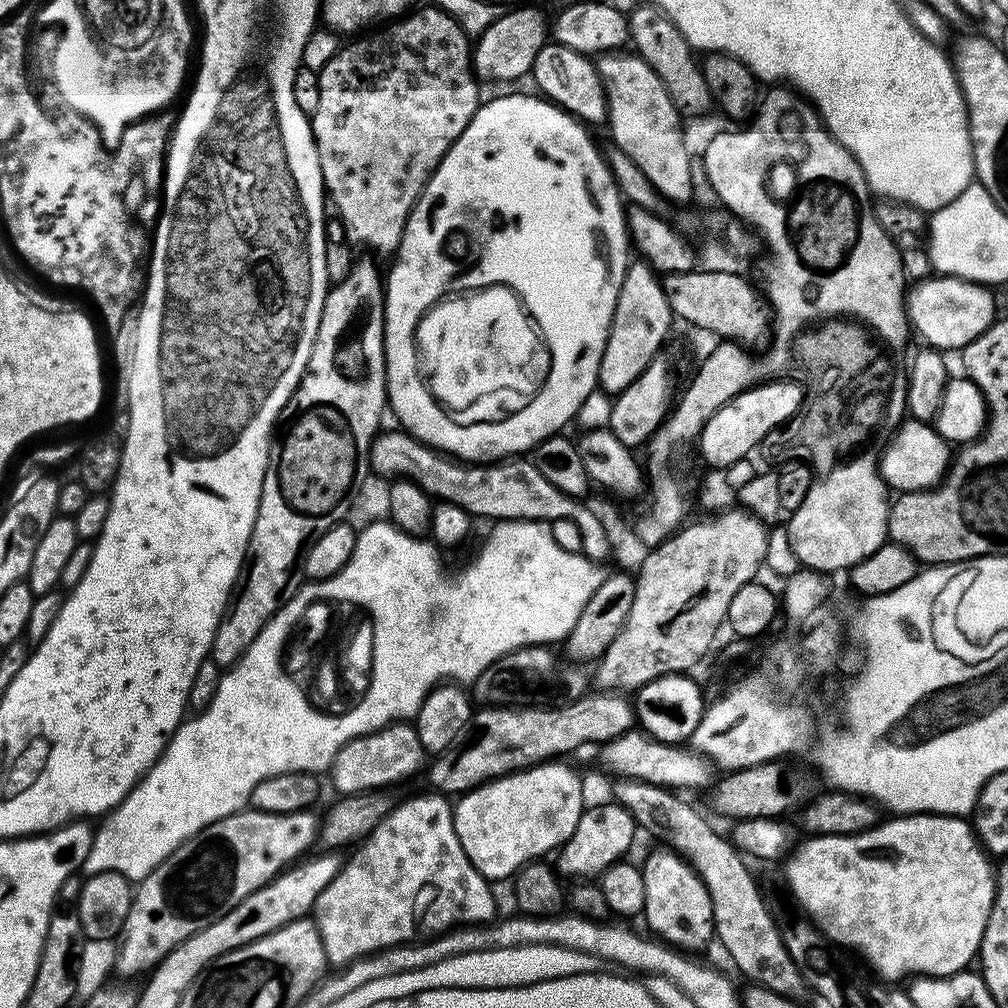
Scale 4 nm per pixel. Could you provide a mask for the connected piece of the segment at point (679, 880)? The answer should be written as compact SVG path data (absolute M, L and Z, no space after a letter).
M660 846L657 852L652 852L642 863L644 881L646 882L646 906L642 913L642 920L648 923L648 928L657 941L671 946L685 954L700 954L708 943L713 943L714 931L710 894L702 878L688 864L683 857L668 846Z

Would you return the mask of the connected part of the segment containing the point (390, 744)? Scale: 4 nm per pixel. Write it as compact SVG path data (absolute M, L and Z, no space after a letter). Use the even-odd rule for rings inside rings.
M397 722L346 742L346 746L342 746L342 750L338 750L332 760L330 777L332 776L333 786L344 796L352 796L355 792L388 790L396 786L392 784L414 775L419 770L420 763L422 768L424 759L426 760L426 753L415 727L408 722Z

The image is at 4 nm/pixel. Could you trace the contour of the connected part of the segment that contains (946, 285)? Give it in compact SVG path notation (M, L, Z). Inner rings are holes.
M933 275L913 283L906 292L906 307L911 327L933 349L962 350L997 319L993 289L956 276ZM913 287L913 288L912 288Z

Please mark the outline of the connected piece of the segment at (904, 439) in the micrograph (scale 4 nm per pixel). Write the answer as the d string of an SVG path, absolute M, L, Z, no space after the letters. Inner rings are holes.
M905 419L883 448L878 456L880 477L889 489L897 493L934 488L945 479L950 468L950 444L936 432L931 423L923 420Z

